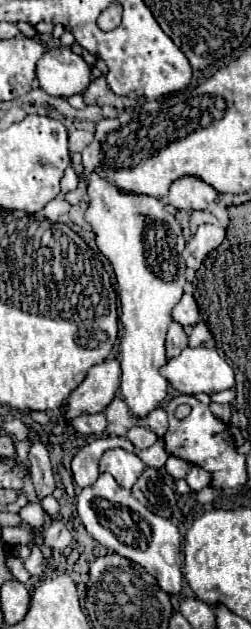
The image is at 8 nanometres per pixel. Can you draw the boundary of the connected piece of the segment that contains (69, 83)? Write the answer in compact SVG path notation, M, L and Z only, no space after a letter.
M67 46L51 48L37 62L37 80L47 94L69 98L89 88L91 66Z

